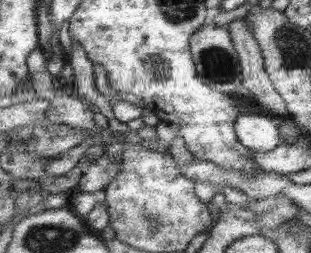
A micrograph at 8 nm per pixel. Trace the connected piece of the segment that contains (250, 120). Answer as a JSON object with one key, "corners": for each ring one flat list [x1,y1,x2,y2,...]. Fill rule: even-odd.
{"corners":[[244,112,237,116,235,126,239,141,250,151,271,152,283,143,277,122,265,115]]}

